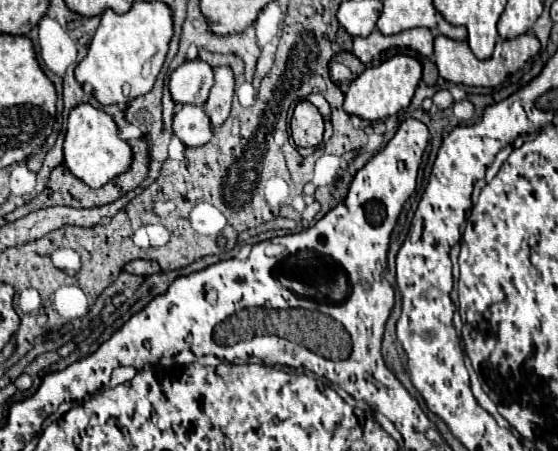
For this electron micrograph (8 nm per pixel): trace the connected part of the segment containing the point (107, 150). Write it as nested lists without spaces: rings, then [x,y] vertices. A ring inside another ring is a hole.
[[[81,103],[69,113],[63,151],[65,151],[65,167],[93,189],[103,187],[119,173],[125,173],[133,163],[133,149],[125,139],[121,139],[119,127],[113,121],[113,117],[103,109],[93,107],[91,103]]]

